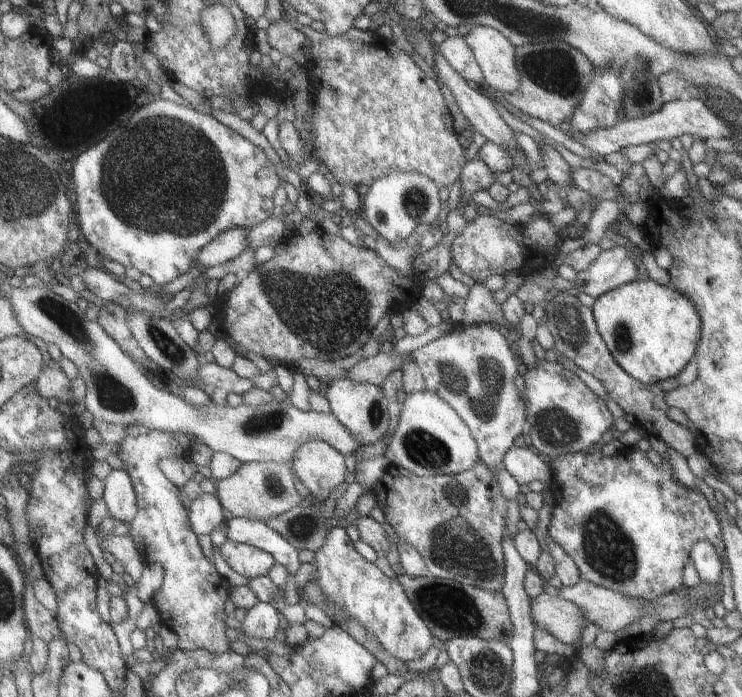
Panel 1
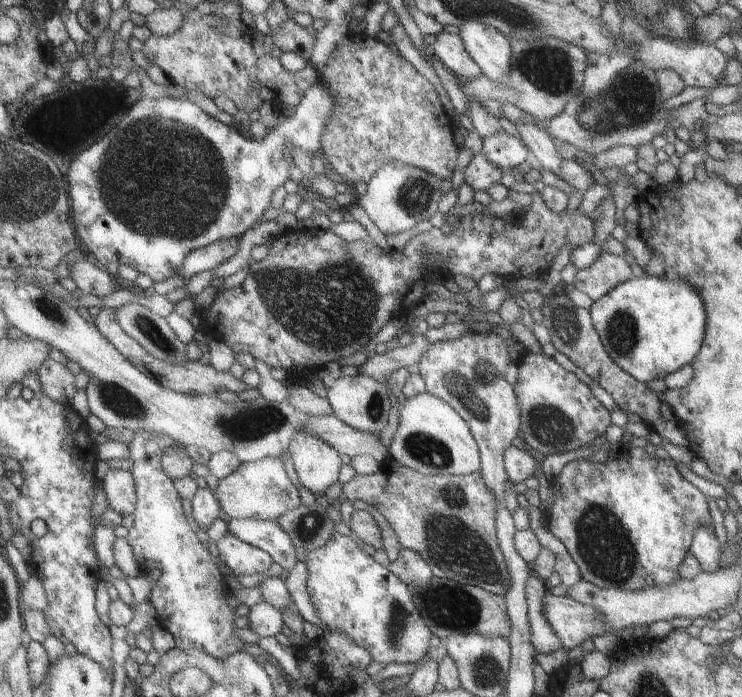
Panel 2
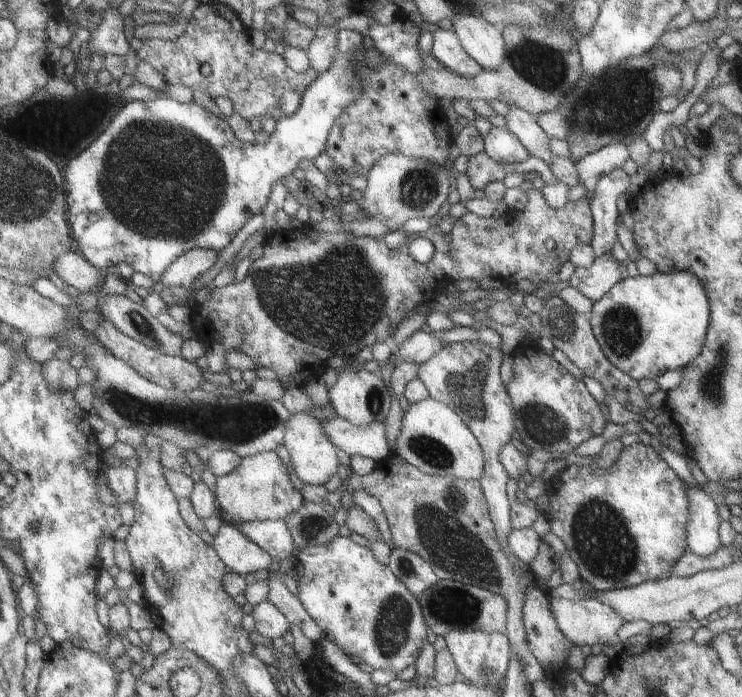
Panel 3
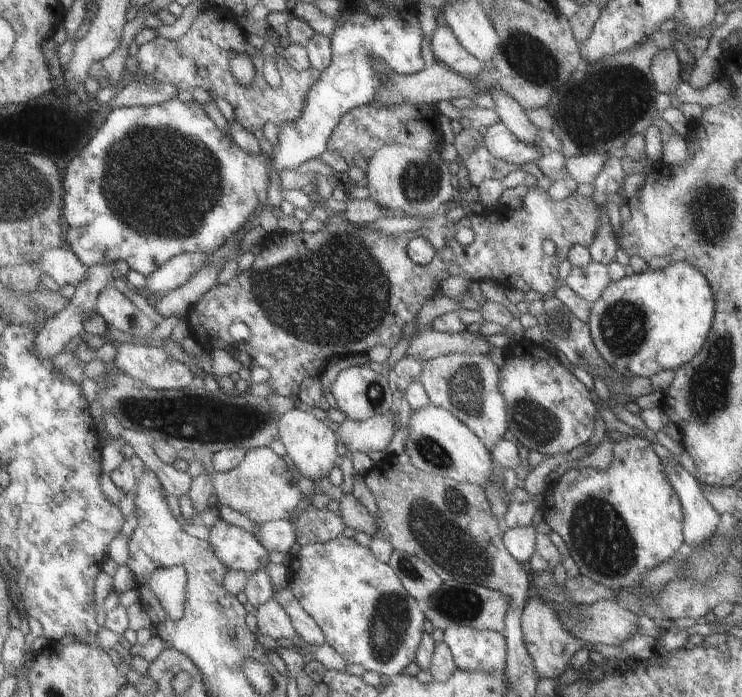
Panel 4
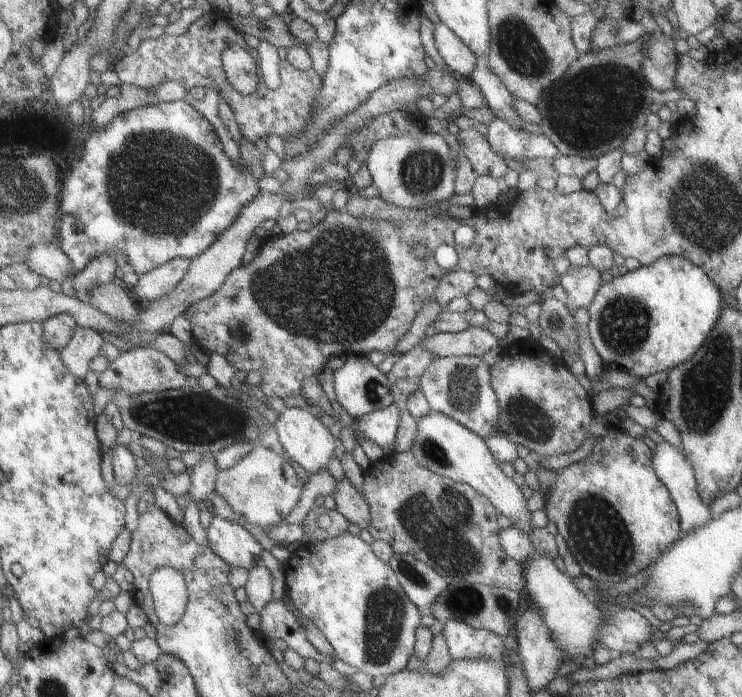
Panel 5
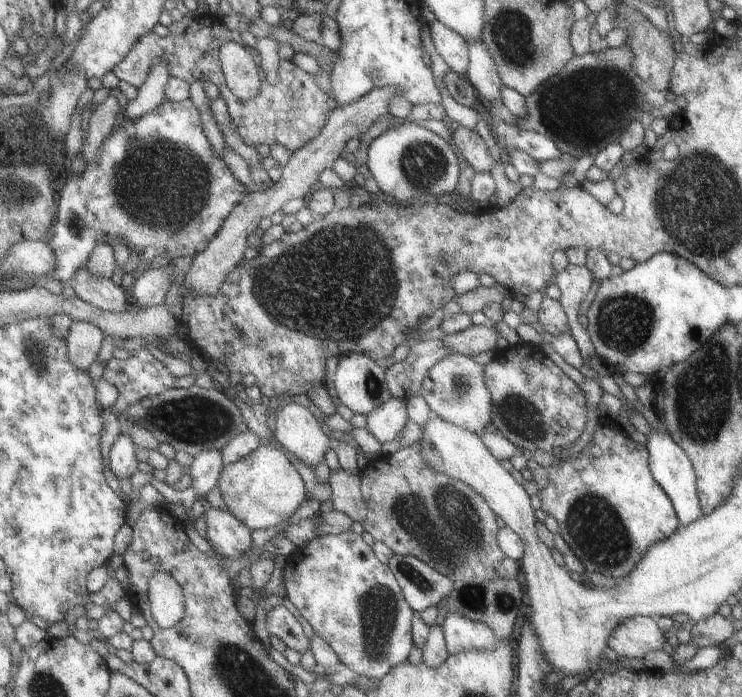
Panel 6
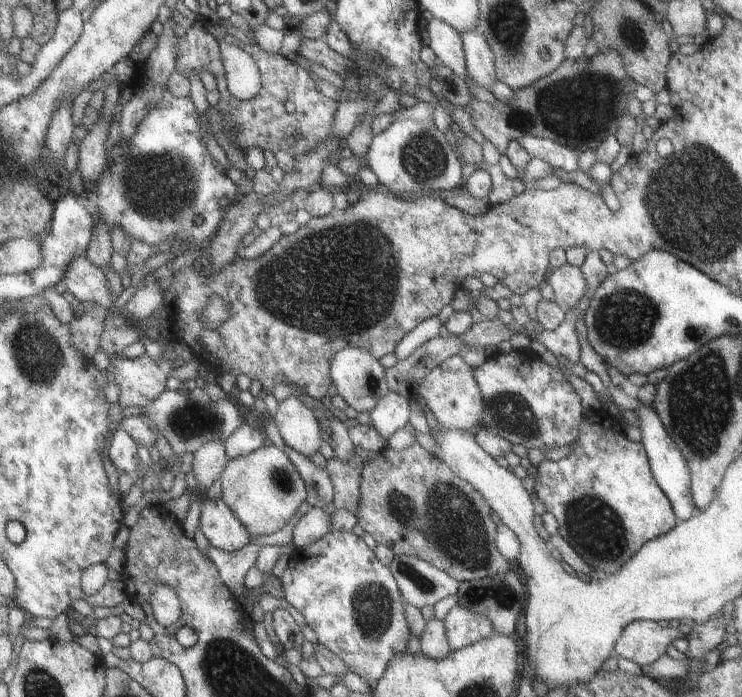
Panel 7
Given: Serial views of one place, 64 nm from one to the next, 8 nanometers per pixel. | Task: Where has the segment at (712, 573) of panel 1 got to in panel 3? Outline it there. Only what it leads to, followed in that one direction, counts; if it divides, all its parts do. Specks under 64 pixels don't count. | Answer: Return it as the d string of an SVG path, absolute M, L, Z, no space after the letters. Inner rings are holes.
M687 482L684 484L687 498L686 550L703 558L713 554L720 546L717 528L721 520L716 504L709 496Z

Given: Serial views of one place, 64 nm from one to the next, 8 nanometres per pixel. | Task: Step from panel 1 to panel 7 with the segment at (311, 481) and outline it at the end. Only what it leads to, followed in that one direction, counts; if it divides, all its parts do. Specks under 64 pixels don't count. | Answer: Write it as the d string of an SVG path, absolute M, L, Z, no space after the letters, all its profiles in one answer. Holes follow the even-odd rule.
M287 396L277 403L271 420L274 421L285 446L305 458L310 458L315 452L319 452L323 439L312 410L297 397Z

